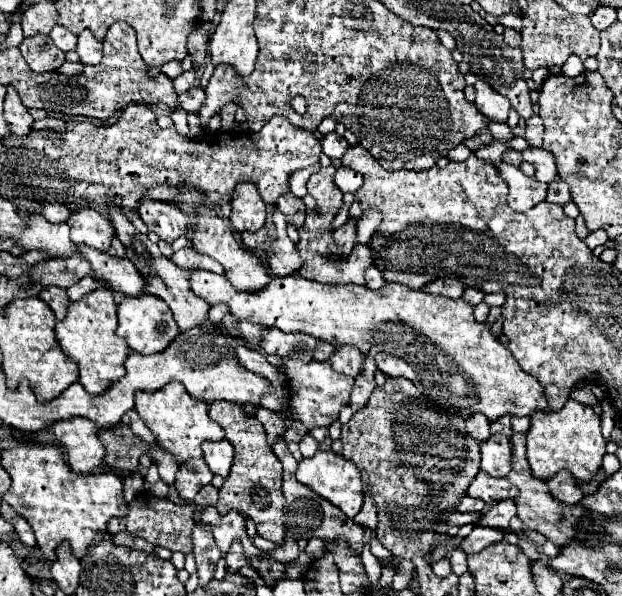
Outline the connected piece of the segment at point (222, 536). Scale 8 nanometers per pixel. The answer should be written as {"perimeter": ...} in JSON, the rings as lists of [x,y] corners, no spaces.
{"perimeter":[[[208,506],[204,508],[204,512],[200,512],[200,524],[202,526],[210,526],[212,528],[212,534],[214,534],[214,540],[216,540],[216,546],[226,554],[230,544],[234,540],[240,540],[242,546],[244,546],[244,552],[246,552],[246,558],[262,558],[264,550],[256,548],[254,542],[248,538],[246,534],[246,520],[242,518],[242,514],[238,514],[236,510],[228,512],[226,516],[218,514],[214,506]]]}

